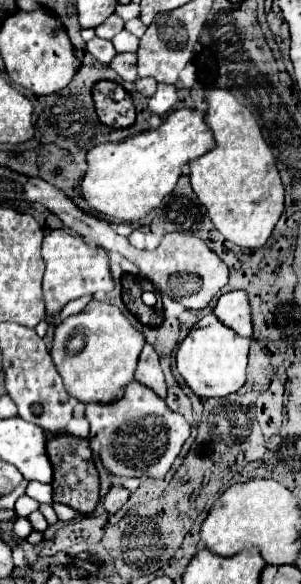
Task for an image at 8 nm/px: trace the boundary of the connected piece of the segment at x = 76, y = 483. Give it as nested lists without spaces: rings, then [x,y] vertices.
[[[57,435],[47,441],[49,459],[53,463],[53,501],[65,503],[79,513],[93,513],[99,503],[99,473],[93,465],[93,453],[87,439],[75,439],[71,435]]]

